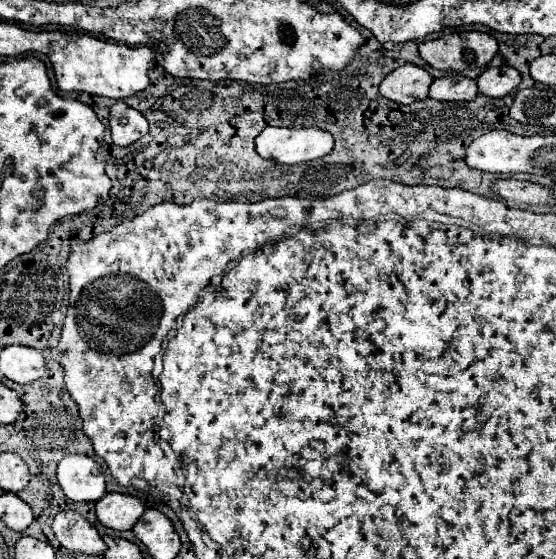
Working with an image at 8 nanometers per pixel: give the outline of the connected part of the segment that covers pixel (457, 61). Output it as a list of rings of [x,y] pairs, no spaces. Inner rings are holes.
[[[476,30],[454,31],[446,36],[418,44],[420,56],[436,70],[456,70],[486,66],[498,52],[498,42]]]

